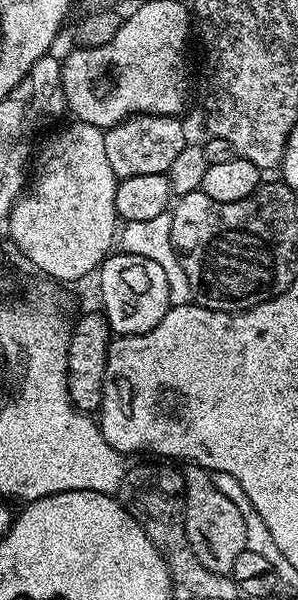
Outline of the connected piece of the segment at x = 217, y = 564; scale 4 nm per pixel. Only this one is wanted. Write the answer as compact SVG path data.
M189 464L184 469L185 477L185 529L187 538L193 542L193 553L207 570L222 574L232 573L235 558L243 554L247 542L247 526L243 514L235 507L235 502L219 490L216 479L208 468Z

